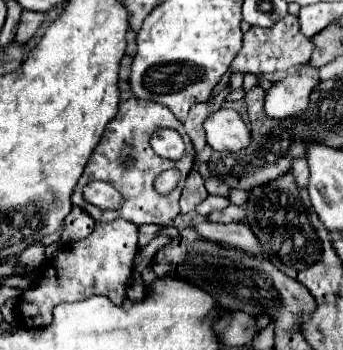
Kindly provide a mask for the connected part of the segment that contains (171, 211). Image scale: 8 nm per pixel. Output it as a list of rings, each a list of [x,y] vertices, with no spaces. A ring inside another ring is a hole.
[[[130,97],[122,103],[118,103],[118,113],[116,117],[108,123],[94,155],[90,157],[80,181],[76,183],[76,189],[72,193],[72,203],[78,205],[80,209],[88,211],[88,215],[94,219],[94,221],[114,221],[114,219],[126,219],[134,225],[144,225],[144,223],[170,223],[176,219],[176,215],[180,213],[180,207],[178,207],[178,199],[180,199],[180,191],[182,191],[182,183],[186,179],[186,173],[192,171],[192,165],[194,165],[194,159],[196,159],[196,151],[192,147],[192,141],[190,137],[186,135],[184,131],[184,125],[180,121],[176,121],[176,117],[164,107],[164,105],[156,105],[152,101],[140,101],[136,97]],[[162,127],[170,127],[170,129],[176,129],[184,141],[186,141],[186,147],[188,147],[188,153],[182,155],[180,161],[168,161],[168,159],[162,159],[158,157],[152,147],[150,147],[150,137],[156,129],[162,129]],[[170,167],[178,167],[180,173],[182,173],[182,179],[180,179],[180,185],[170,193],[170,195],[160,195],[154,191],[154,179],[170,169]],[[90,181],[106,181],[110,183],[114,189],[120,191],[122,199],[126,201],[126,209],[116,209],[116,211],[102,211],[90,203],[86,203],[82,199],[82,187]]]

